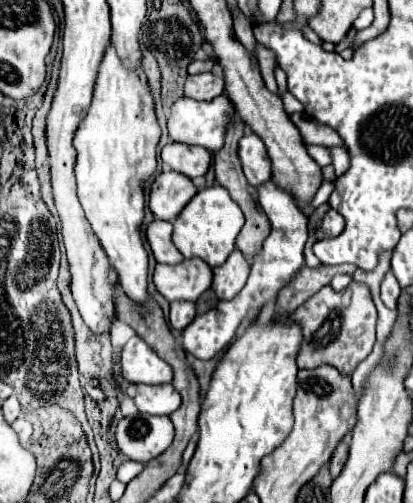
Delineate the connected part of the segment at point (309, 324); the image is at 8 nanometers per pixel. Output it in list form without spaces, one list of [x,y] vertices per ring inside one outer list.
[[[351,282],[341,292],[335,292],[331,286],[325,286],[313,294],[285,324],[299,324],[303,332],[301,348],[297,354],[299,368],[317,368],[321,364],[335,366],[341,374],[351,376],[359,362],[363,362],[375,344],[375,322],[377,310],[371,300],[369,288],[365,284]]]

